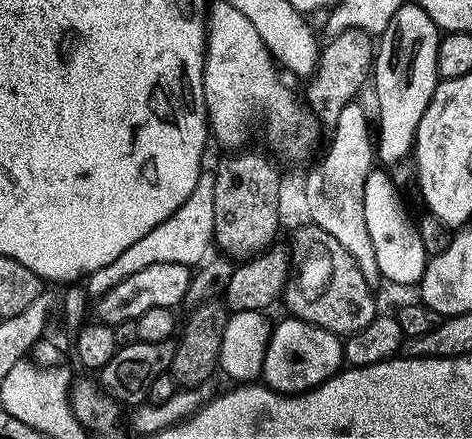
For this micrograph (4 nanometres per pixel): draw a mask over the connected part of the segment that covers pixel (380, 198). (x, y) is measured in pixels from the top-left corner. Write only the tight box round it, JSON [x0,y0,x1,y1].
[364,167,428,285]

